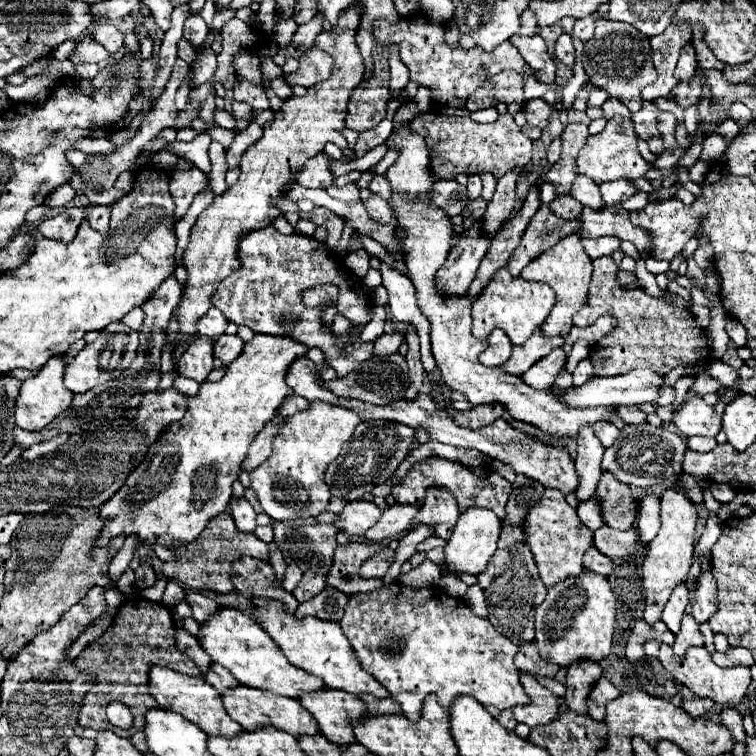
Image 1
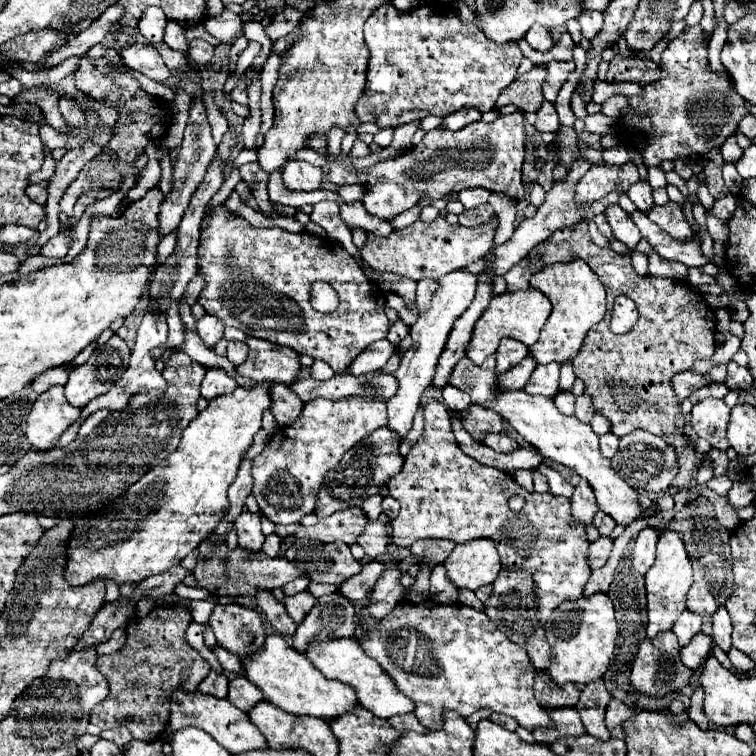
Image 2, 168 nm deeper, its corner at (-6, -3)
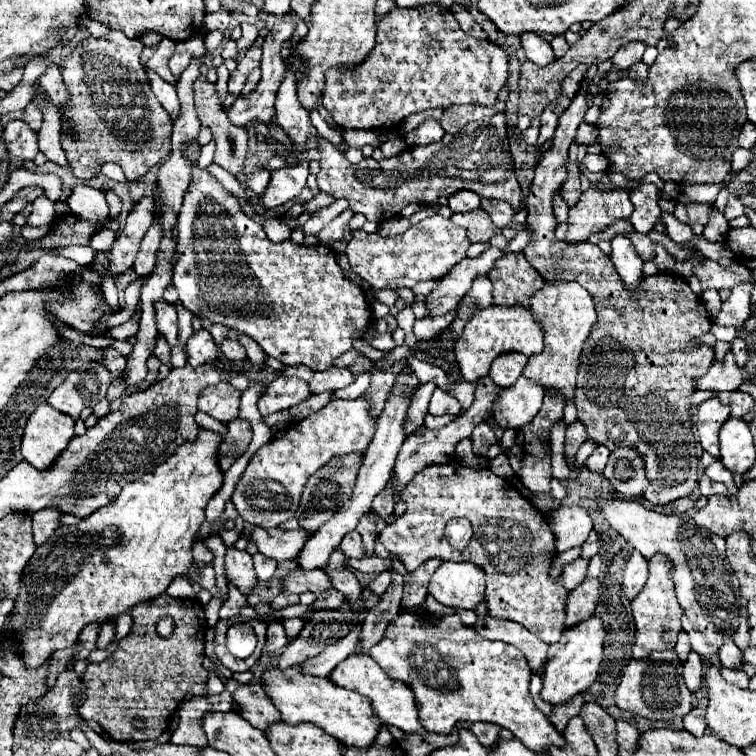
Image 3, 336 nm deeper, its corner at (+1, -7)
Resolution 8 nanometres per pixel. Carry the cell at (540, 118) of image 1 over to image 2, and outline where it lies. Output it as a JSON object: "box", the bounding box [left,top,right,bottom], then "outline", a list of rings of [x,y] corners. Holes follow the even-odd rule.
{"box":[535,100,559,132],"outline":[[[543,100],[541,108],[537,110],[537,122],[535,122],[535,128],[539,132],[557,132],[559,128],[559,116],[555,112],[555,106],[547,100]]]}

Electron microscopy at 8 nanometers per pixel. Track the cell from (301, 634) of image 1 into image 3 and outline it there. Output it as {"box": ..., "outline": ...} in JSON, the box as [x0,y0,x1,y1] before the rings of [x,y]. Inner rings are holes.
{"box":[330,654,426,734],"outline":[[[354,654],[354,656],[348,656],[348,660],[340,662],[334,670],[332,670],[332,676],[330,680],[346,690],[354,690],[354,692],[360,692],[364,696],[368,696],[372,700],[372,706],[374,706],[374,712],[376,716],[384,722],[384,724],[392,724],[392,726],[398,726],[402,732],[406,734],[426,734],[426,730],[422,728],[420,724],[420,718],[418,718],[418,708],[416,708],[416,696],[412,692],[412,688],[406,684],[406,682],[400,682],[400,680],[392,680],[388,678],[388,674],[368,656],[368,654]]]}

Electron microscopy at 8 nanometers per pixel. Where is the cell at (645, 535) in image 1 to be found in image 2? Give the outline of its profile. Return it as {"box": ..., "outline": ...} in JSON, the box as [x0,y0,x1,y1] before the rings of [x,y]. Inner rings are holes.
{"box":[631,526,659,574],"outline":[[[647,526],[639,532],[639,536],[633,544],[633,552],[631,552],[631,560],[633,560],[633,566],[637,572],[645,574],[653,566],[657,540],[659,540],[659,532],[653,526]]]}

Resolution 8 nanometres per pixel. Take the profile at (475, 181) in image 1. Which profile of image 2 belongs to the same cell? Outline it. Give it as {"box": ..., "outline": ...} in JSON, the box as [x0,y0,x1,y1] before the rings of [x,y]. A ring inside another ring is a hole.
{"box":[459,188,491,208],"outline":[[[469,188],[469,190],[459,192],[459,202],[461,202],[465,208],[477,208],[477,206],[481,206],[481,204],[487,204],[489,194],[491,194],[491,192],[487,192],[485,188]]]}

